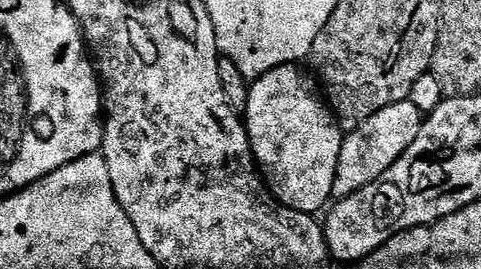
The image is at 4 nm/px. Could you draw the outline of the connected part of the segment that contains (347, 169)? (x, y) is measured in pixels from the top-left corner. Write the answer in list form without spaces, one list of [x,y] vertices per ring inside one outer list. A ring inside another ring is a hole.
[[[404,101],[394,103],[377,113],[373,113],[373,117],[369,117],[357,130],[350,132],[344,138],[341,145],[340,160],[337,161],[336,176],[333,179],[332,189],[334,198],[336,200],[344,199],[353,193],[357,193],[365,185],[377,181],[377,177],[381,177],[381,173],[385,173],[395,164],[403,156],[405,149],[409,149],[409,145],[413,145],[413,141],[417,141],[417,133],[421,133],[424,118],[425,115],[417,109],[417,106],[411,102]]]

